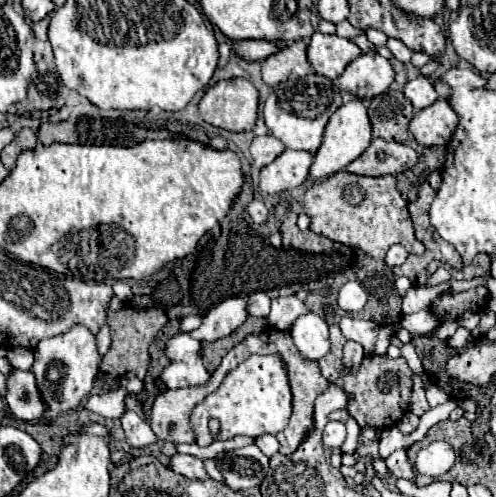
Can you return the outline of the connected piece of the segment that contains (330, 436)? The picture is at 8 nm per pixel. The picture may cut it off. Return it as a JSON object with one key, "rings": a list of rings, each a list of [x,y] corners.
{"rings":[[[328,421],[328,425],[322,431],[322,441],[326,447],[338,449],[346,439],[346,425],[342,421]]]}

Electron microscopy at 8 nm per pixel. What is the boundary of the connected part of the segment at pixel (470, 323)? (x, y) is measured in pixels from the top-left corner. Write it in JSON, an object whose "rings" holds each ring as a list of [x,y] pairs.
{"rings":[[[466,311],[466,313],[462,313],[462,315],[456,319],[456,323],[458,323],[460,327],[468,329],[468,331],[472,331],[472,329],[478,325],[478,321],[480,321],[480,315],[474,313],[474,311]]]}

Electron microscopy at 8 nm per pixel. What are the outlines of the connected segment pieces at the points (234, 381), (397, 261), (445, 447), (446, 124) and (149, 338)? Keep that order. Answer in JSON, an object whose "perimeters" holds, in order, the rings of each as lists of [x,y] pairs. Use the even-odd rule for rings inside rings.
{"perimeters":[[[[250,355],[234,371],[226,375],[222,385],[210,393],[202,403],[198,403],[190,413],[190,423],[194,431],[194,441],[200,447],[210,445],[214,439],[228,441],[238,435],[260,437],[264,433],[276,435],[286,429],[292,415],[292,391],[288,381],[286,363],[280,355]],[[218,419],[220,431],[218,437],[212,437],[208,421]]],[[[392,245],[392,247],[388,249],[386,257],[384,257],[384,263],[386,263],[390,269],[394,269],[394,267],[402,265],[402,263],[406,261],[406,257],[408,257],[408,251],[402,249],[402,245]]],[[[434,441],[418,451],[420,473],[448,473],[456,463],[456,453],[450,443]]],[[[436,99],[430,107],[420,109],[412,121],[410,131],[418,145],[432,147],[432,145],[446,145],[458,125],[458,115],[450,107],[446,99]]],[[[122,307],[120,311],[108,311],[108,325],[112,333],[112,345],[108,353],[102,359],[100,371],[110,375],[110,377],[120,377],[124,373],[134,373],[138,379],[144,379],[148,363],[150,363],[150,353],[148,347],[154,341],[154,337],[160,333],[160,329],[168,323],[168,317],[164,311],[132,311],[132,307]]]]}

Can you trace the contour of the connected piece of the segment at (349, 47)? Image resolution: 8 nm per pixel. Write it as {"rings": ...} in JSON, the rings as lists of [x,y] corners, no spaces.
{"rings":[[[314,33],[308,43],[308,63],[312,67],[312,73],[328,79],[340,77],[346,65],[360,53],[360,47],[338,35]]]}

